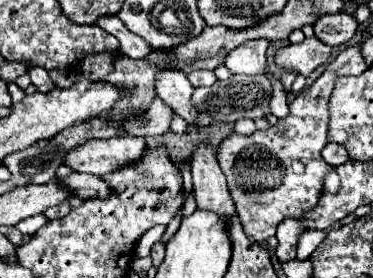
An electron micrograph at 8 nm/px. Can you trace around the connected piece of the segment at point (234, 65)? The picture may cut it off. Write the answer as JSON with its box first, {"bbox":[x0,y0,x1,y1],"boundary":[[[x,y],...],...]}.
{"bbox":[224,40,268,74],"boundary":[[[248,40],[242,46],[234,48],[226,60],[224,66],[232,72],[232,74],[266,74],[264,66],[266,66],[266,48],[268,48],[268,40]]]}

